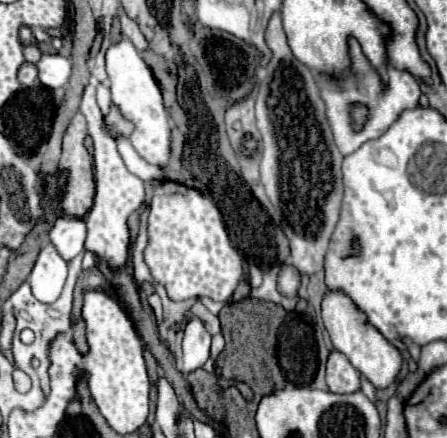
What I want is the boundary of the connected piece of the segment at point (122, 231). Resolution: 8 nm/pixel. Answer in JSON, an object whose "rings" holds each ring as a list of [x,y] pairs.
{"rings":[[[92,84],[84,88],[80,112],[86,116],[88,130],[94,140],[94,180],[96,180],[96,198],[86,220],[88,224],[86,250],[104,260],[112,270],[118,270],[126,266],[130,256],[128,216],[144,202],[144,182],[126,170],[124,160],[116,148],[116,142],[102,130],[102,114],[96,104],[96,90]]]}

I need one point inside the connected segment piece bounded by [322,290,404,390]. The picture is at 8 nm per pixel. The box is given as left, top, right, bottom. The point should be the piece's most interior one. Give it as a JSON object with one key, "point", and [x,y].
{"point":[379,362]}

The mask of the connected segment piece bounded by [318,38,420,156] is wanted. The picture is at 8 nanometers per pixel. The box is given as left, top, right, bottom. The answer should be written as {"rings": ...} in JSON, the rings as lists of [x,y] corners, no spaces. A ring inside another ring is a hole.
{"rings":[[[350,38],[350,56],[352,56],[352,74],[348,78],[330,80],[326,76],[318,76],[318,84],[320,84],[320,90],[322,90],[322,100],[326,102],[326,116],[328,116],[328,122],[332,126],[332,132],[334,132],[334,142],[344,156],[356,152],[364,142],[382,136],[390,128],[390,124],[398,118],[398,114],[406,108],[418,106],[418,98],[420,98],[420,86],[418,86],[416,78],[410,72],[398,70],[394,66],[388,68],[388,88],[384,90],[382,84],[380,84],[378,74],[366,62],[366,58],[364,58],[364,54],[362,54],[362,50],[360,50],[360,46],[354,38]],[[354,102],[362,102],[370,108],[370,116],[368,116],[368,122],[366,122],[362,132],[352,130],[350,104],[354,104]]]}

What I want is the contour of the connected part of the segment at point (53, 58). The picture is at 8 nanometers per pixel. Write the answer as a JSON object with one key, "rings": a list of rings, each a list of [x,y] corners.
{"rings":[[[42,54],[40,60],[36,62],[36,68],[38,68],[40,82],[54,90],[68,82],[72,62],[62,54]]]}

